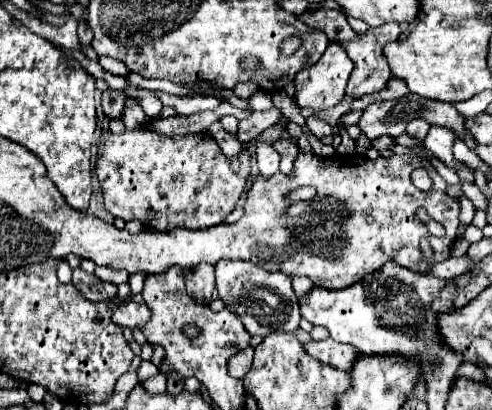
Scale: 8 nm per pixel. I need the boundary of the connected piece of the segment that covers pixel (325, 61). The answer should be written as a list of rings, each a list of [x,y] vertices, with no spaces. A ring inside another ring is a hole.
[[[331,42],[317,64],[295,76],[295,104],[299,108],[333,108],[345,96],[353,62],[345,50]]]

